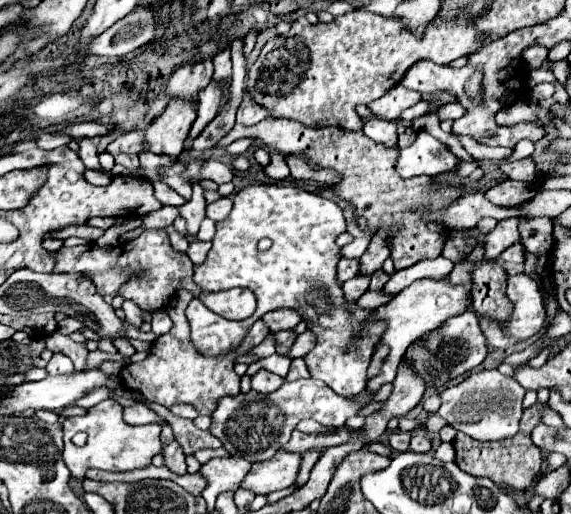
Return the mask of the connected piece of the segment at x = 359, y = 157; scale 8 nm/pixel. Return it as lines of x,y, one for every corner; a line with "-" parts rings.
266,118
254,126
236,124
218,144
218,150
226,150
228,144
240,138
256,138
264,142
268,148
280,150
284,154
304,156
308,162
322,166
322,168
334,168
342,174
342,182
332,188
332,192
346,202
354,204
358,224
362,230
384,230
394,232
392,238
391,254
394,260
394,268
402,270
408,268
420,260
426,258
438,258
442,252
442,240
446,240
448,230
442,230
442,226
426,226
420,217
430,212
444,210
444,206
450,206
458,200
462,188
454,186
440,186
434,184
428,176
416,176
416,178
402,178
392,162
392,148
382,146
364,132
352,132
342,128
326,128
326,130
314,130
300,122
286,120
286,118

